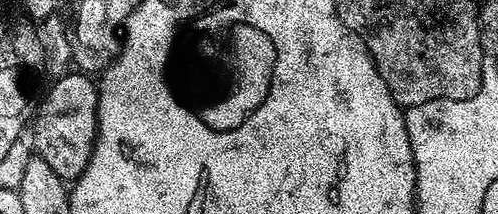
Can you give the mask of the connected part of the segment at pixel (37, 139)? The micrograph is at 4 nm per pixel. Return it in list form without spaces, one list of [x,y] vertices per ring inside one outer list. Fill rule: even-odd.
[[[72,70],[66,76],[61,76],[49,88],[49,93],[45,96],[45,101],[41,104],[41,109],[36,109],[35,119],[31,124],[31,132],[33,128],[33,138],[31,137],[32,147],[35,149],[36,155],[40,156],[43,162],[47,162],[47,166],[51,166],[51,170],[55,170],[55,174],[59,174],[59,178],[66,182],[78,180],[83,174],[83,170],[87,166],[87,162],[93,153],[93,144],[97,141],[97,94],[98,85],[93,84],[88,75],[82,74],[80,71]]]

